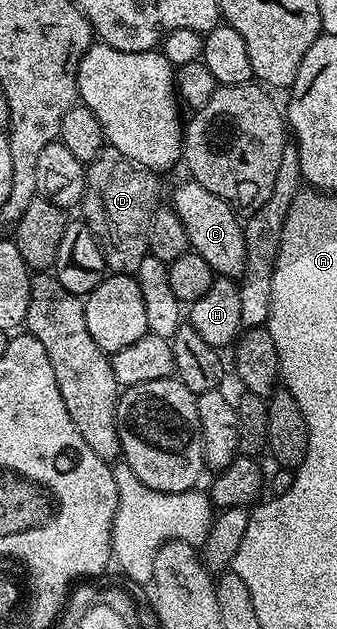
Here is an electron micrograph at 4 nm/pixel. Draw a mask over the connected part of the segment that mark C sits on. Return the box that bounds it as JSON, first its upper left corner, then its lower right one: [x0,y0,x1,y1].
[169,179,246,277]

